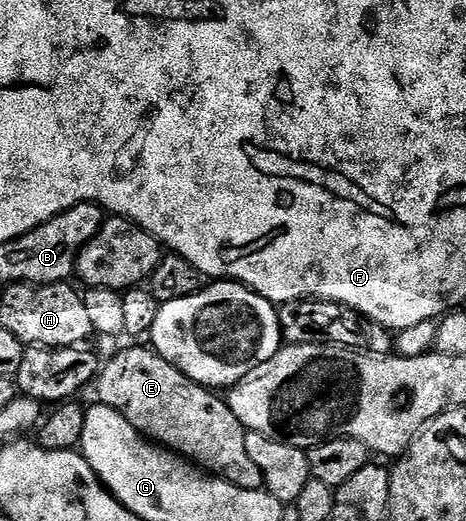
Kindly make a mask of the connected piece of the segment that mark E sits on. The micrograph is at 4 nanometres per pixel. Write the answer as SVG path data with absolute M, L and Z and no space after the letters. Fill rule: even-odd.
M129 347L118 355L113 355L109 360L104 360L103 366L97 372L95 388L97 387L96 402L103 407L110 407L118 411L146 439L162 446L174 455L189 460L195 467L202 471L227 481L239 489L259 491L264 488L263 473L247 457L247 441L245 440L245 426L231 413L228 402L221 399L216 390L199 385L191 381L171 361L164 359L158 351L145 347Z

